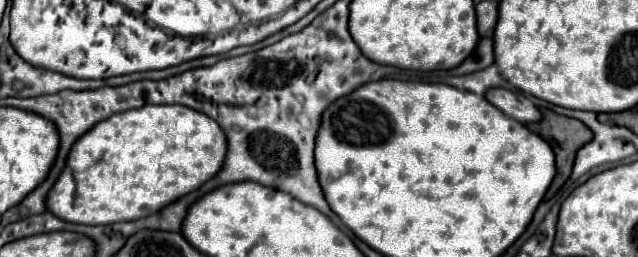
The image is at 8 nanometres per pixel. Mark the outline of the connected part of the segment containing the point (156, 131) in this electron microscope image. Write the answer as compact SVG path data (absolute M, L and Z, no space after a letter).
M183 105L121 111L73 143L45 207L69 223L107 225L153 215L211 179L225 157L225 135L211 117Z

